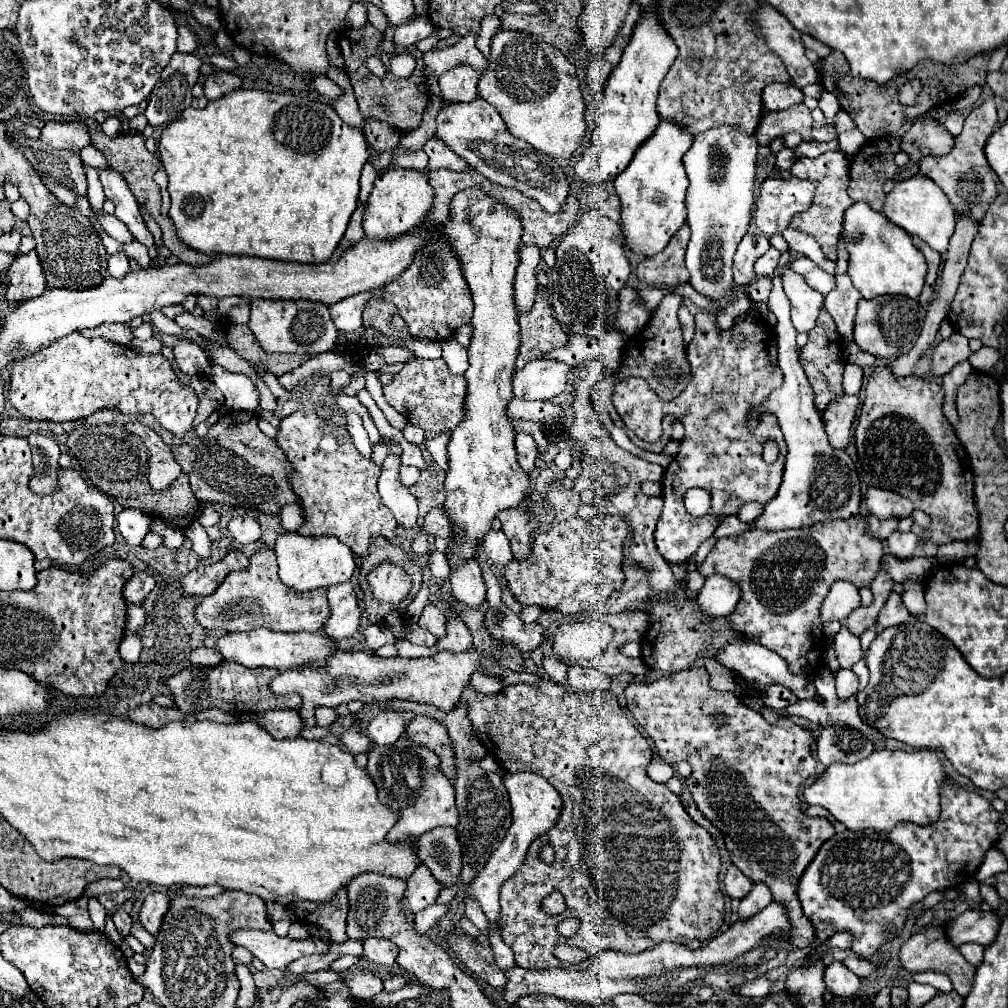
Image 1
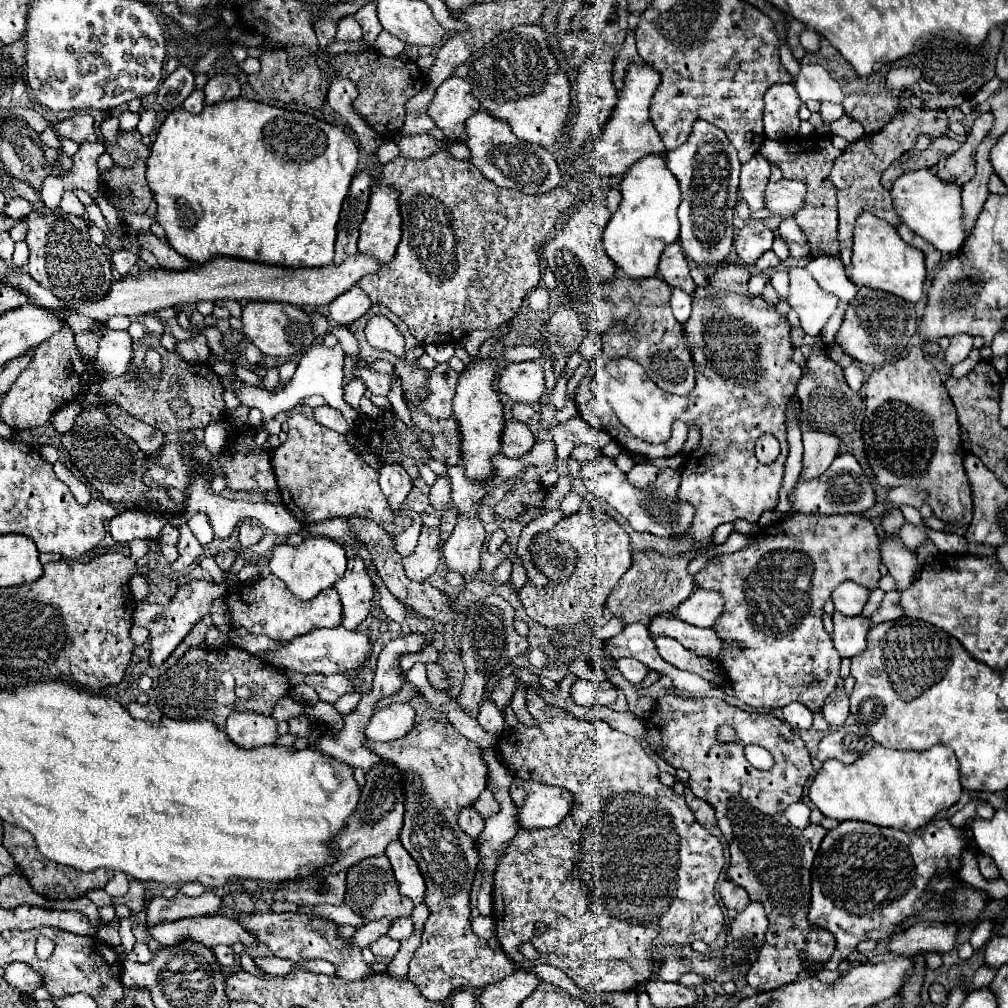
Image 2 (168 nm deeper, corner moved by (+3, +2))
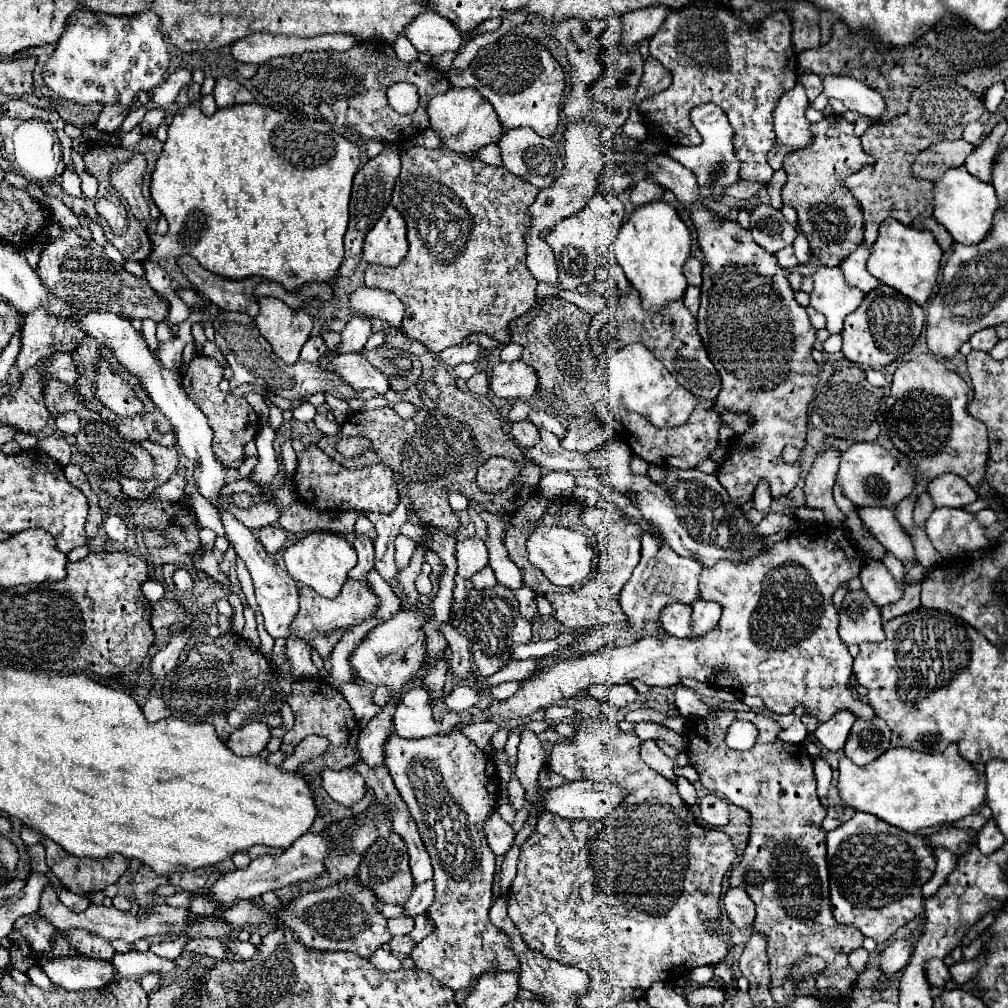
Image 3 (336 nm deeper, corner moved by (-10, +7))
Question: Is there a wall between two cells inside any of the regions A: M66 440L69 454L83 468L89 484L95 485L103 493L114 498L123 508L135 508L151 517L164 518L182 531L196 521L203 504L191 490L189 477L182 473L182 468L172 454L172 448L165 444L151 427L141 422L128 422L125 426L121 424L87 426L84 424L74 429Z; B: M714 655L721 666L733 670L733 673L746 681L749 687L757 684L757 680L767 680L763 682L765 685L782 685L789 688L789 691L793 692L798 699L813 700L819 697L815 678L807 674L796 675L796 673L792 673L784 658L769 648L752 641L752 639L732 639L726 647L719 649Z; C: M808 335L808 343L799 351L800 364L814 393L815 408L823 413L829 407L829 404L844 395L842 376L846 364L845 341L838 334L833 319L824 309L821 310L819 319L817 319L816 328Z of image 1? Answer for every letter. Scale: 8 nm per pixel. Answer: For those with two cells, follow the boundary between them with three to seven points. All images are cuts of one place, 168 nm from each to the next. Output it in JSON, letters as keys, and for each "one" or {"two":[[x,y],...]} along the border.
{"A":{"two":[[125,426],[146,448],[149,456],[146,477],[152,487],[164,489],[181,472]]},"B":"one","C":"one"}

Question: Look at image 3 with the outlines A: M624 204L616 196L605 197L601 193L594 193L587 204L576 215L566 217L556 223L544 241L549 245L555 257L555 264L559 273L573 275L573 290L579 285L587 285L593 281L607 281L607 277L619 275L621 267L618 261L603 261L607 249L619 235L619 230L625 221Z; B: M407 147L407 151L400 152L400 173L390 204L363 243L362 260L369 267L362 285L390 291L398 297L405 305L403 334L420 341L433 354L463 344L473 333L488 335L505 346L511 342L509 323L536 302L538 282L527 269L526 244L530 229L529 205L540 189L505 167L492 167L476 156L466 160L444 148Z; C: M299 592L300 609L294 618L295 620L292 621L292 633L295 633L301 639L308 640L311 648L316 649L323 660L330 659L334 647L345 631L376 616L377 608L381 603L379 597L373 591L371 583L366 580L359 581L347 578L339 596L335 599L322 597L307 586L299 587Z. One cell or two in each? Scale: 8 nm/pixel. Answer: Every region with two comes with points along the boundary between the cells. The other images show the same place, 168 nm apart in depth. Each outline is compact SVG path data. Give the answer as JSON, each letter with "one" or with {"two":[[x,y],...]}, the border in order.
{"A":"one","B":{"two":[[389,204],[404,220],[407,249],[402,259],[395,265],[369,266]]},"C":"one"}

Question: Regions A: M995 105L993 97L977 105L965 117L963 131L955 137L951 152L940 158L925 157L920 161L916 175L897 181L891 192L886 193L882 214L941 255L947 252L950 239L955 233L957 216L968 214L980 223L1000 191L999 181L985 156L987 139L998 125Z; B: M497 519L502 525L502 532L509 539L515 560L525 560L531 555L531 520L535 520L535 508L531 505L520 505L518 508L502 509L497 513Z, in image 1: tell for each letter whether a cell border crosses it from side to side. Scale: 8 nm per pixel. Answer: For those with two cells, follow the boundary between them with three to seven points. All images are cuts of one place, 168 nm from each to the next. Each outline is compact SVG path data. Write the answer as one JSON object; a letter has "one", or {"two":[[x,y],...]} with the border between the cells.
{"A":{"two":[[919,172],[924,173],[947,196],[957,215]]},"B":"one"}

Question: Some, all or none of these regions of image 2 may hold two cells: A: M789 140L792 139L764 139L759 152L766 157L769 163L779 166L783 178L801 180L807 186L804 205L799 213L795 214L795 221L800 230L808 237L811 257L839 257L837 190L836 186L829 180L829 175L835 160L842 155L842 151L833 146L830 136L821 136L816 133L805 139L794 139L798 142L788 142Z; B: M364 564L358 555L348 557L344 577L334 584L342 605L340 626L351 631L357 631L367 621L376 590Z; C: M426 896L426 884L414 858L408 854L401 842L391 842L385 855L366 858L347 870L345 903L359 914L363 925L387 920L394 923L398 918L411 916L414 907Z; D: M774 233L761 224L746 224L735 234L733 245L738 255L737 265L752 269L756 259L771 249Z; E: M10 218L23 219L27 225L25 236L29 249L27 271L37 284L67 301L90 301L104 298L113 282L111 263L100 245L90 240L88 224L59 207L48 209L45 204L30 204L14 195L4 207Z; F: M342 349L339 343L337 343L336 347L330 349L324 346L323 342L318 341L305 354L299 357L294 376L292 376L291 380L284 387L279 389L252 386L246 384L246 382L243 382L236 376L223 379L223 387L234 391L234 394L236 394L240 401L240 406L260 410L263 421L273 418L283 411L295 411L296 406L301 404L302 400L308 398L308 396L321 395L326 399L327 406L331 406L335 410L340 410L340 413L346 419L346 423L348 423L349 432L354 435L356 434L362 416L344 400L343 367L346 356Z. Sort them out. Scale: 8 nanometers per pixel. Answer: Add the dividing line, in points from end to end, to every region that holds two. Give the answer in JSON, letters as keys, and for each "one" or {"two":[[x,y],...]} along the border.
{"A":"one","B":"one","C":{"two":[[385,854],[391,865],[398,892],[407,897],[414,905]]},"D":"one","E":{"two":[[50,209],[45,211],[33,209],[24,220]]},"F":"one"}

